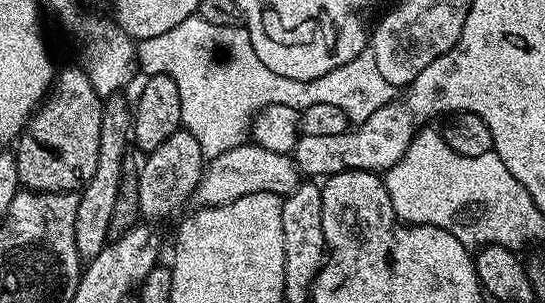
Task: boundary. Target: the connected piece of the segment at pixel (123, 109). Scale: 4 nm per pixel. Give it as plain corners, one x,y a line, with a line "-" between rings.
121,93
107,97
102,103
100,120
100,157
96,159
96,172
92,180
78,194
76,204
76,252
83,260
95,258
111,241
108,224
112,224
112,211
116,209
116,195
120,192
120,176
124,156
132,142
132,106
122,99

